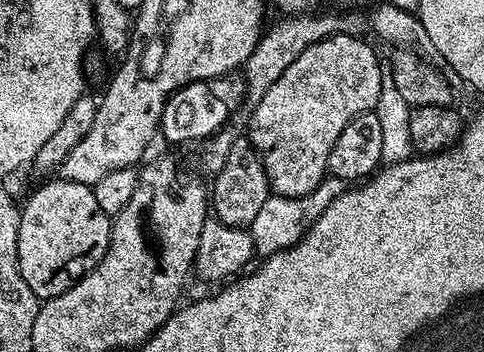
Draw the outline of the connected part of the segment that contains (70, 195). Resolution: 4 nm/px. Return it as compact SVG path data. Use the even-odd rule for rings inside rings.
M54 178L37 188L19 208L17 261L23 282L42 301L63 294L96 266L109 245L110 213L99 210L88 184Z

